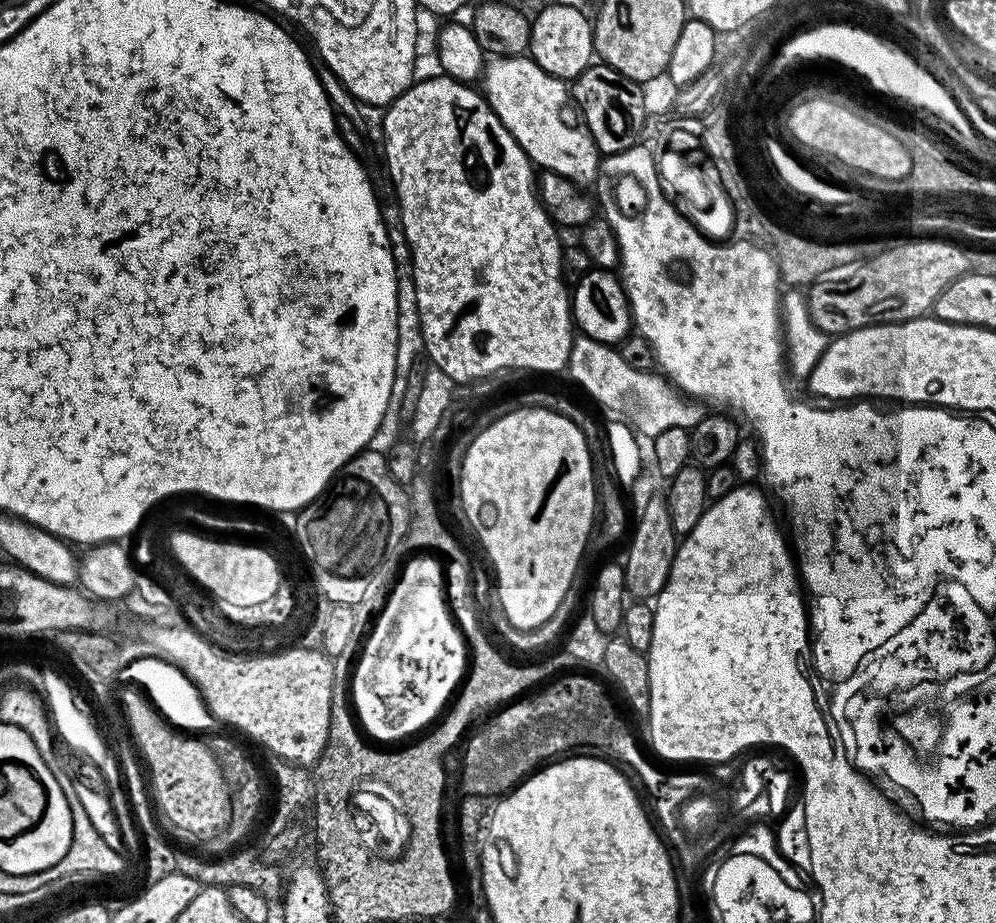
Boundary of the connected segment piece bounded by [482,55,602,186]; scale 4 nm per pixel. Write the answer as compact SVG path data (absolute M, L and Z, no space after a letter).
M522 55L489 59L482 77L483 84L483 95L494 114L498 114L502 126L510 130L537 169L562 174L581 186L597 183L602 156L591 134L584 126L571 128L564 121L564 103L570 100L565 81L551 76L539 68L535 60Z

